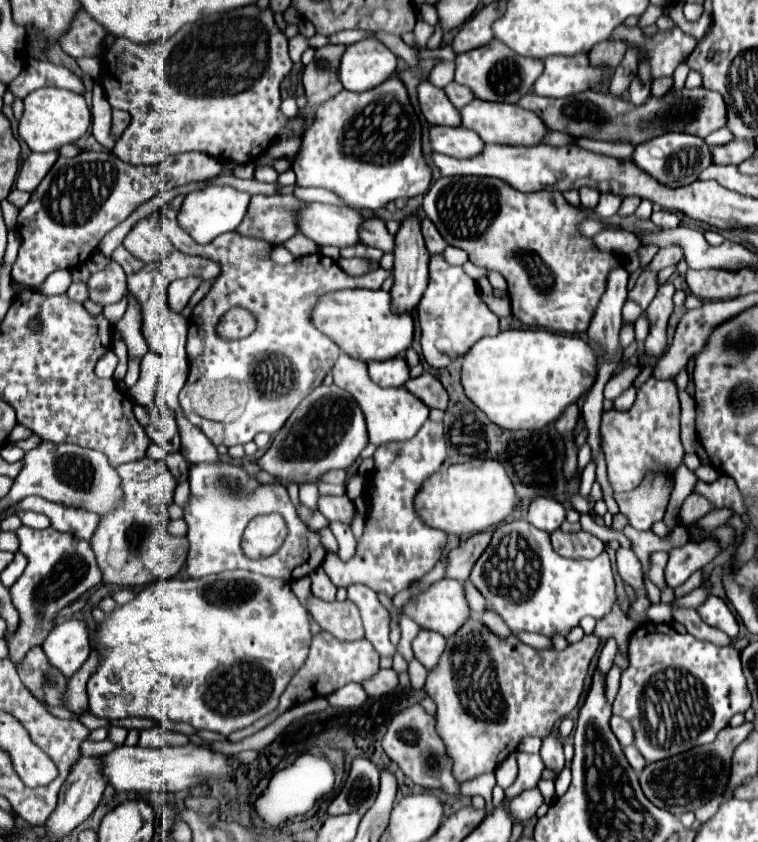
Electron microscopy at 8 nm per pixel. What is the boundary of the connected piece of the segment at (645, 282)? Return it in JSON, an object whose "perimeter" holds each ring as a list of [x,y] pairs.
{"perimeter":[[[644,269],[644,271],[640,271],[638,281],[636,281],[636,285],[634,285],[634,289],[630,291],[628,297],[632,301],[636,301],[642,309],[646,309],[650,305],[650,301],[654,299],[656,291],[658,291],[658,273]]]}

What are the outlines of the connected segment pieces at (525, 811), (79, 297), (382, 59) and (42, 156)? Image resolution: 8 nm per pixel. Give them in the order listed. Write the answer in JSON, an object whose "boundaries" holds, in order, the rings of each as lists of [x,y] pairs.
{"boundaries":[[[[534,787],[534,789],[526,789],[526,791],[522,791],[518,797],[514,797],[514,799],[510,801],[508,809],[510,809],[510,815],[512,815],[514,819],[518,819],[518,821],[528,821],[528,819],[532,819],[532,817],[536,815],[536,809],[538,809],[542,803],[544,803],[544,797],[542,797],[540,789]]],[[[76,281],[70,285],[68,289],[68,297],[78,301],[78,303],[84,303],[88,299],[88,283],[86,281]]],[[[362,39],[346,47],[340,63],[340,81],[348,91],[368,91],[384,83],[398,65],[398,57],[378,39]]],[[[52,149],[48,153],[32,153],[20,173],[18,173],[18,179],[16,179],[16,187],[20,191],[28,191],[32,193],[36,189],[36,185],[42,181],[42,177],[48,173],[48,169],[54,165],[54,161],[58,159],[58,149]]]]}

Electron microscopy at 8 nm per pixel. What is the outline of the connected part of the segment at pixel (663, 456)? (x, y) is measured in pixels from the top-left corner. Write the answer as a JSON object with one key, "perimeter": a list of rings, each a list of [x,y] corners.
{"perimeter":[[[650,377],[640,389],[628,411],[606,411],[602,415],[602,449],[608,467],[608,483],[612,491],[632,491],[640,485],[648,469],[676,471],[682,463],[684,447],[680,441],[680,401],[672,381]]]}

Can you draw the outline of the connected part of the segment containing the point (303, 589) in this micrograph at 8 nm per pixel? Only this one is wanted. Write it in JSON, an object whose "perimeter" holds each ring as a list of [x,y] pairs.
{"perimeter":[[[305,576],[297,581],[291,583],[292,591],[298,597],[302,605],[305,606],[305,603],[311,594],[311,581],[309,576]]]}

